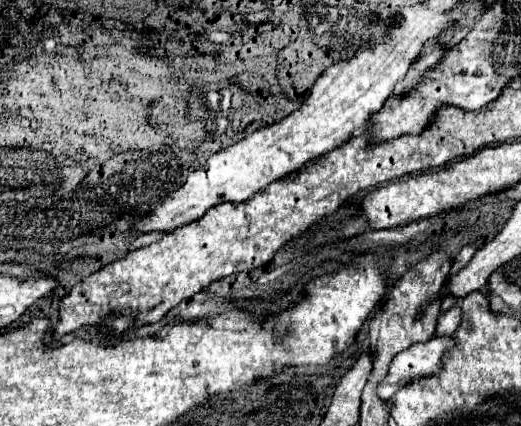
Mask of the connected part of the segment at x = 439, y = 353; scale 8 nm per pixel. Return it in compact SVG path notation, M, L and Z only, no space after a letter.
M432 338L424 344L414 344L412 348L396 354L388 366L388 376L380 384L378 392L382 400L390 400L402 386L420 376L432 376L442 370L442 356L454 346L452 338Z

